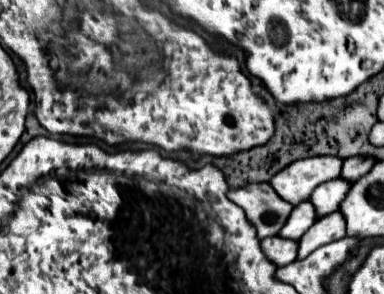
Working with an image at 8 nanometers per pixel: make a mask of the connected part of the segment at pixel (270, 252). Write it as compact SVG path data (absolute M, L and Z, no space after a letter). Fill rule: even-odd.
M270 236L262 240L262 250L266 250L266 256L272 262L278 262L278 266L286 266L298 258L298 242L280 238L280 236Z

